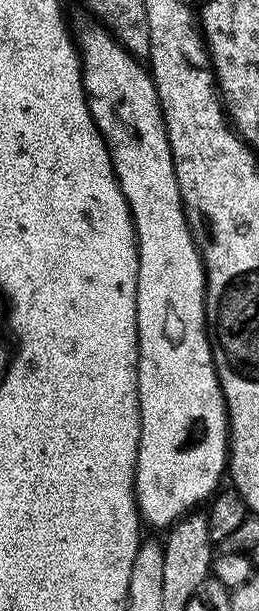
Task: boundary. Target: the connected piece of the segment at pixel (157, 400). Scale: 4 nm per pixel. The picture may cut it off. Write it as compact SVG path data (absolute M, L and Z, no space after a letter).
M91 22L88 28L77 32L77 47L83 65L83 89L87 92L87 105L91 111L97 130L107 143L107 152L111 156L111 165L115 171L117 182L121 186L121 194L125 194L127 205L131 211L131 219L135 221L135 239L139 246L139 273L137 274L137 334L139 335L139 373L137 374L137 390L139 391L139 449L137 450L137 466L135 467L135 500L139 503L139 515L144 525L152 524L155 528L166 530L186 516L188 512L206 505L216 492L220 491L219 479L224 479L228 471L229 429L227 426L227 403L215 373L215 363L211 357L211 340L207 337L207 273L203 271L203 258L199 255L199 247L187 224L187 213L183 210L181 190L177 186L177 174L173 166L173 154L167 137L167 127L163 121L163 111L159 105L159 95L151 73L143 68L138 59L132 56L106 28Z

